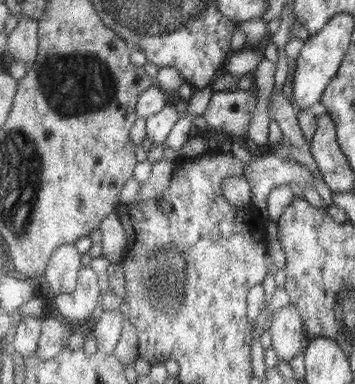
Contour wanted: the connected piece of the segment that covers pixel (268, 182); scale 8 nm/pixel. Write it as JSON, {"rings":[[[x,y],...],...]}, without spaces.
{"rings":[[[273,151],[266,157],[254,157],[247,163],[244,176],[253,188],[251,208],[263,215],[272,191],[279,186],[291,186],[292,183],[298,183],[301,187],[305,187],[307,183],[314,185],[319,190],[320,196],[326,201],[327,206],[334,205],[334,192],[324,181],[318,183],[304,165],[292,160],[281,159]]]}

